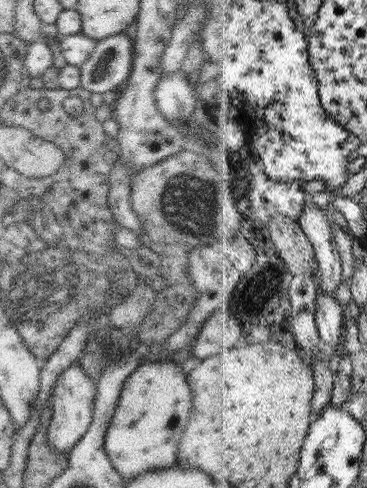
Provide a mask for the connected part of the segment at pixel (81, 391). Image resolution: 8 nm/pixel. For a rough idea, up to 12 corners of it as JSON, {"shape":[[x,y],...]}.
{"shape":[[78,360],[56,379],[48,442],[69,454],[88,431],[95,383]]}

